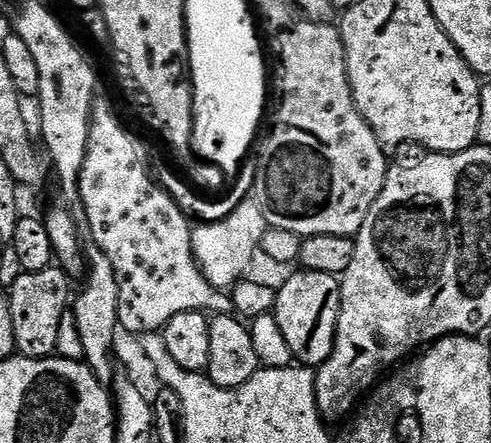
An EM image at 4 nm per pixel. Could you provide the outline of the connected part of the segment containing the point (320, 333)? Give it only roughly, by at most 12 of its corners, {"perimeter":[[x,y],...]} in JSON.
{"perimeter":[[299,271],[276,289],[293,362],[330,359],[341,278]]}

